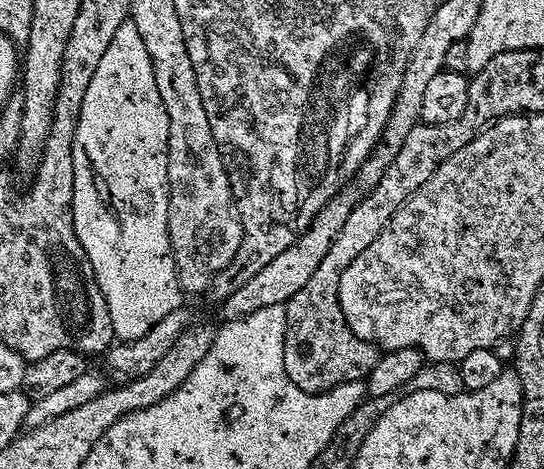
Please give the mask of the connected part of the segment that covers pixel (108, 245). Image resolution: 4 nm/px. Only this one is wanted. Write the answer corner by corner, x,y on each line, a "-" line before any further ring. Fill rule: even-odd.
130,20
117,28
117,36
113,36
113,44
105,48
105,56
97,64
89,86
85,88
85,96
81,100
79,120
75,124
75,135
71,144
73,156
73,204
71,205
71,223
75,229
77,240
85,252
87,262
91,265
91,274
100,292
105,296
105,304
109,308
109,320
115,329
116,339
127,340
139,338
153,324
157,324
169,312
180,309
185,295
179,288
179,277
175,271
175,261
171,255
171,241
167,231
167,213
169,212
169,184
167,183
167,137
169,136
169,116
165,116
165,104
161,104
161,94
157,92
157,84
153,80
153,64
149,52
145,52
145,44
141,44
141,36
137,36
137,28

